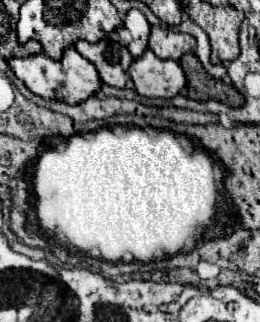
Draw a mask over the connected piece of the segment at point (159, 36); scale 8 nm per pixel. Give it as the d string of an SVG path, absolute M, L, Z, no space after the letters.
M153 26L149 48L163 60L179 60L183 54L195 48L195 38L181 32L171 32L165 26Z

